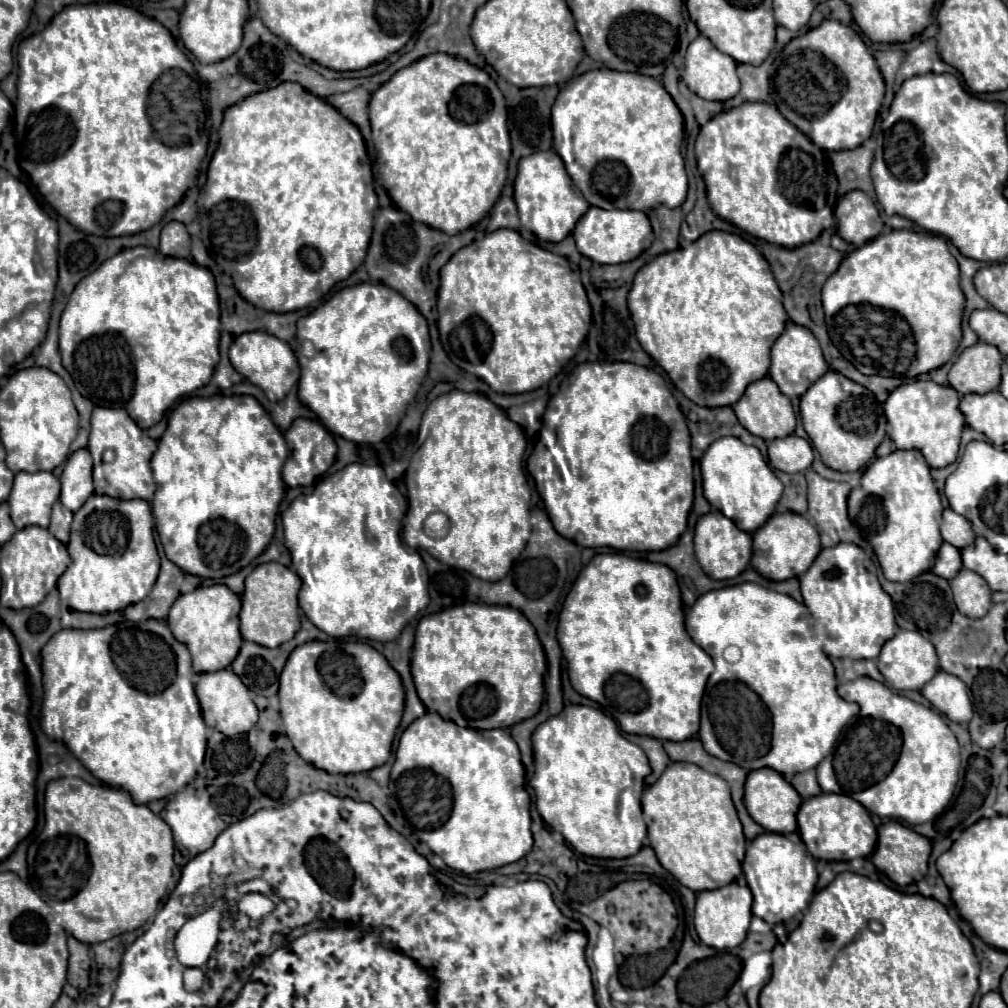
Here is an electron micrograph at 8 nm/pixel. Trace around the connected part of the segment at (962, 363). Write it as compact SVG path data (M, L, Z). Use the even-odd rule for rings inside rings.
M978 342L966 348L950 368L948 382L960 394L988 394L1000 386L1002 354L996 346Z

